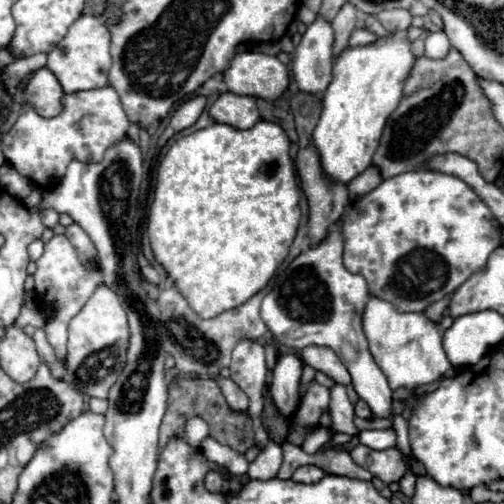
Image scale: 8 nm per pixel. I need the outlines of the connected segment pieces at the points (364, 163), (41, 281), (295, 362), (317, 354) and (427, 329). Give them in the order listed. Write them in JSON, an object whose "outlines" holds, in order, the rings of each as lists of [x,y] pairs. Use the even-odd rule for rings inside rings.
{"outlines":[[[[406,29],[378,37],[374,43],[348,47],[334,61],[334,77],[324,91],[322,115],[314,129],[314,145],[318,147],[324,173],[342,183],[350,183],[372,163],[384,123],[402,97],[404,81],[410,75],[416,57]]],[[[54,235],[46,245],[42,257],[36,261],[36,273],[32,275],[36,283],[38,303],[50,307],[50,315],[46,319],[44,331],[60,359],[66,359],[66,341],[68,341],[68,323],[70,319],[84,307],[90,295],[104,283],[100,269],[88,269],[76,255],[74,247],[66,239],[66,235]]],[[[282,355],[274,367],[274,381],[270,387],[270,395],[278,411],[290,417],[298,407],[298,383],[302,375],[302,361],[296,355]]],[[[308,345],[300,351],[300,357],[304,359],[306,365],[314,367],[316,371],[326,373],[332,381],[342,383],[342,385],[350,383],[348,369],[342,365],[342,361],[336,357],[336,353],[332,353],[332,349],[318,347],[318,345]]],[[[370,297],[364,309],[362,327],[370,345],[370,353],[394,391],[398,387],[412,391],[420,385],[430,385],[452,367],[442,349],[442,331],[438,329],[438,323],[428,319],[424,313],[402,313],[392,303]]]]}

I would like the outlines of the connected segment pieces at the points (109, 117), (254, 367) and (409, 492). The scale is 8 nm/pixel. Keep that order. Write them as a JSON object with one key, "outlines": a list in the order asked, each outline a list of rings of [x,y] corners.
{"outlines":[[[[106,85],[100,89],[78,91],[62,97],[62,113],[56,117],[40,117],[28,103],[22,105],[20,117],[14,127],[2,137],[2,151],[6,161],[36,187],[50,189],[66,173],[70,161],[98,163],[104,159],[106,149],[126,137],[130,121],[122,109],[118,93]]],[[[244,339],[232,351],[230,379],[250,397],[248,413],[254,421],[256,445],[264,449],[268,443],[268,433],[262,425],[262,407],[264,407],[264,383],[266,383],[266,361],[264,347],[258,341]]],[[[408,473],[400,479],[400,491],[406,495],[406,497],[412,497],[414,495],[414,485],[416,485],[416,475],[414,473]]]]}

